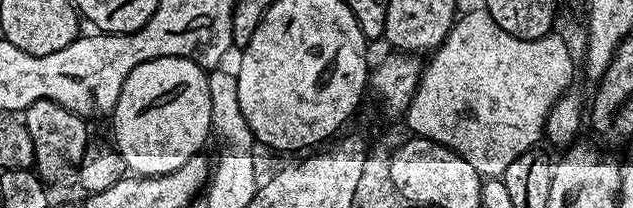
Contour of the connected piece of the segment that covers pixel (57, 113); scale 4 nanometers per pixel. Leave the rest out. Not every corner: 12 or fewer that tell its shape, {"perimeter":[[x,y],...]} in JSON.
{"perimeter":[[52,101],[22,114],[33,169],[51,187],[74,182],[88,122]]}

